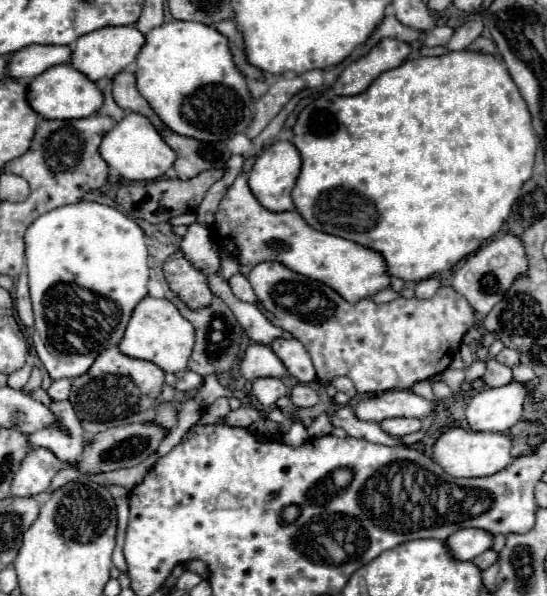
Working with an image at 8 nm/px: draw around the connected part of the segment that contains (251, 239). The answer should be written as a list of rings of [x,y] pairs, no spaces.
[[[242,173],[222,197],[218,211],[214,213],[210,233],[216,245],[224,247],[240,265],[254,267],[264,261],[278,261],[294,273],[336,289],[336,293],[340,293],[348,303],[372,297],[374,293],[390,285],[386,263],[380,253],[366,249],[354,241],[316,231],[308,227],[296,211],[268,211],[256,201],[248,187],[248,177]]]

